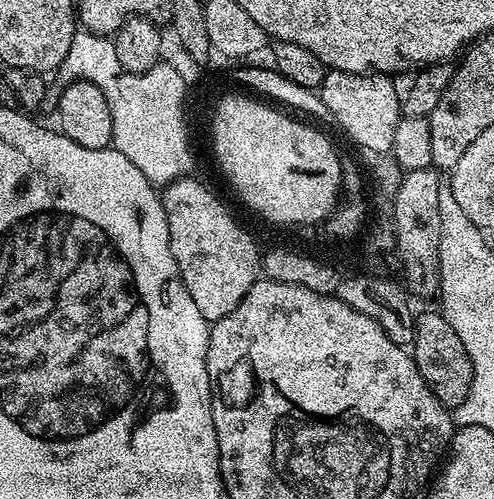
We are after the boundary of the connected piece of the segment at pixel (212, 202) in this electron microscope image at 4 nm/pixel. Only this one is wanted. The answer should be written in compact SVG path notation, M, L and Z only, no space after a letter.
M191 179L174 180L166 185L161 199L169 222L173 258L189 290L189 298L193 298L197 310L201 310L208 322L214 322L232 312L260 279L261 248L201 181Z

